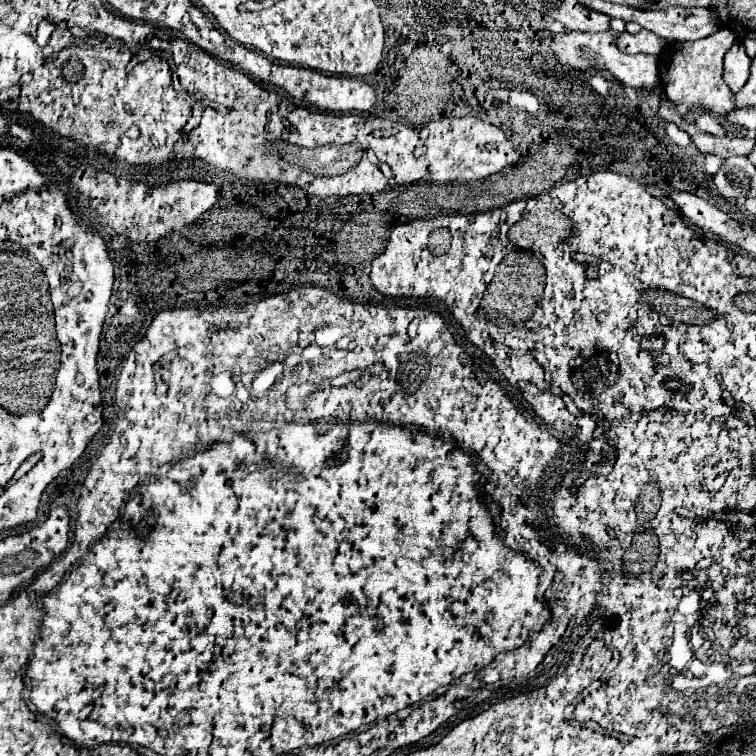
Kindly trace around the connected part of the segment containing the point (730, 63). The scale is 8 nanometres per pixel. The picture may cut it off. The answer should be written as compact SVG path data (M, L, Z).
M737 41L725 57L725 71L723 71L723 79L733 93L737 93L745 85L749 77L749 63L751 59L747 57L743 43Z

